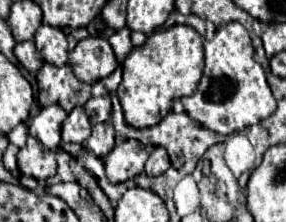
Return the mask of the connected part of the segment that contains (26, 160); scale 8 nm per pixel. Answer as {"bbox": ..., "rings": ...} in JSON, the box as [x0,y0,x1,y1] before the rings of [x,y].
{"bbox":[17,137,57,181],"rings":[[[29,137],[27,145],[17,153],[17,165],[23,175],[35,177],[37,181],[45,181],[57,171],[55,153],[43,147],[41,141],[35,137]]]}

